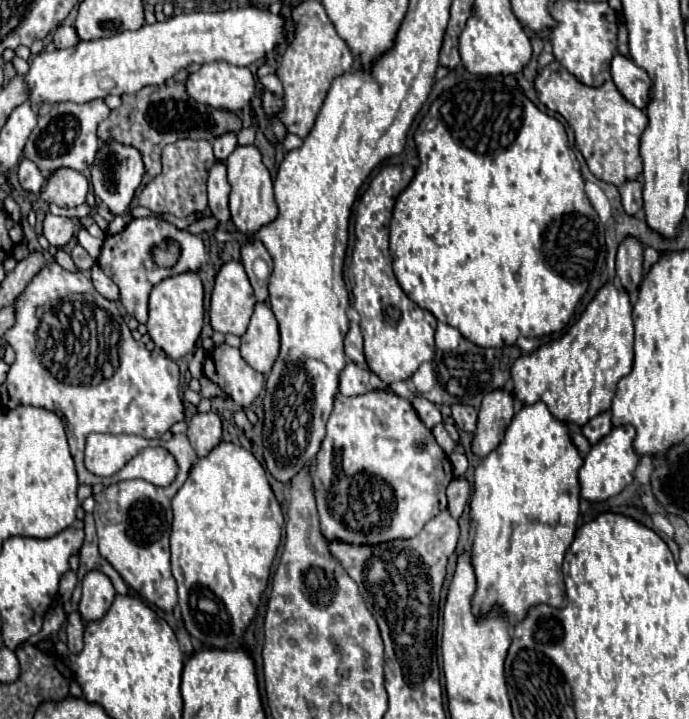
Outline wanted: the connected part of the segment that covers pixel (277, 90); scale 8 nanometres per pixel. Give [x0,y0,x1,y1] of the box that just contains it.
[259,74,284,96]

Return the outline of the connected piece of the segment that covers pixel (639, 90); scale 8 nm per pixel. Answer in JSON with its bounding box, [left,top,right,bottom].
[610,55,650,109]

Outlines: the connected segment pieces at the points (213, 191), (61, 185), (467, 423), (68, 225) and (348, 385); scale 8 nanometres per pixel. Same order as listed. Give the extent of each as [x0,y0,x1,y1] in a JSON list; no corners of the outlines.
[[208,161,230,223],[42,169,88,207],[452,405,478,431],[44,213,74,247],[338,361,372,397]]

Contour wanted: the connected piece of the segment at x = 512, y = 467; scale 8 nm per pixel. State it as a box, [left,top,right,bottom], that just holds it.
[470,401,582,621]

